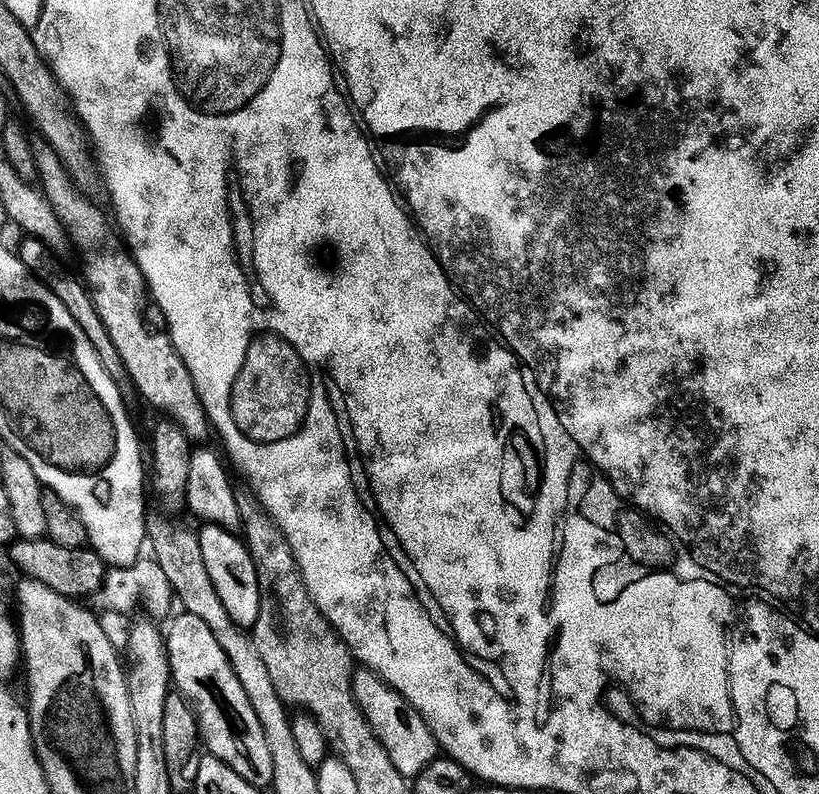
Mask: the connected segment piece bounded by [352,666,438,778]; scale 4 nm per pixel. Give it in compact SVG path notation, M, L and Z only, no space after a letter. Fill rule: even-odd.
M363 666L357 667L352 674L352 693L362 710L362 714L368 717L370 726L386 746L386 754L390 754L390 762L394 762L394 767L398 769L398 774L415 778L426 766L438 755L438 745L430 726L409 706L408 700L398 690L394 690L376 672Z

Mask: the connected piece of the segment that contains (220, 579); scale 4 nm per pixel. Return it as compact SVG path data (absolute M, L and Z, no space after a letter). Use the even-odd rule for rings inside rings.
M205 523L202 528L204 529L199 529L198 535L202 546L202 562L206 562L210 582L214 582L214 590L218 598L222 598L222 606L226 606L226 614L230 614L230 618L234 618L238 626L246 630L251 629L258 618L260 583L250 550L233 529L212 523Z

